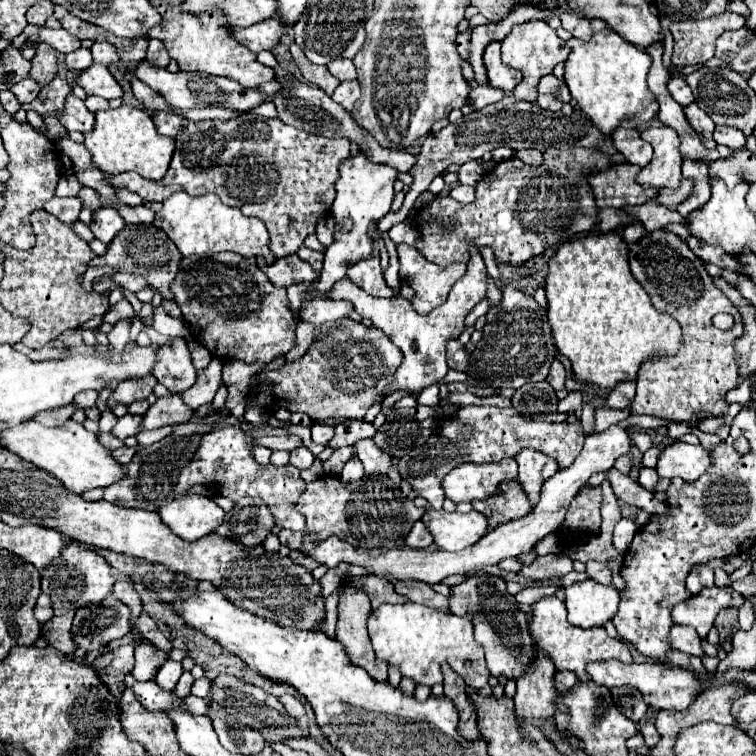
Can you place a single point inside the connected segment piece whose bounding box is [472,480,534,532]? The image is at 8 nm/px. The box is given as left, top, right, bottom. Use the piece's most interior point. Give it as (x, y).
(510, 502)

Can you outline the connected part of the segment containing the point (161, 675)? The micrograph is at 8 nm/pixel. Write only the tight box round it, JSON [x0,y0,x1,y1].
[156,660,182,692]

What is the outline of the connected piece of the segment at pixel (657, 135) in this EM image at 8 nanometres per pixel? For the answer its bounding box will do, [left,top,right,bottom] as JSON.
[638,126,680,188]

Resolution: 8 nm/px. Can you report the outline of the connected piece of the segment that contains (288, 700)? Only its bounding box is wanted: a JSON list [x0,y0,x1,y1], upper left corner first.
[280,694,304,720]

